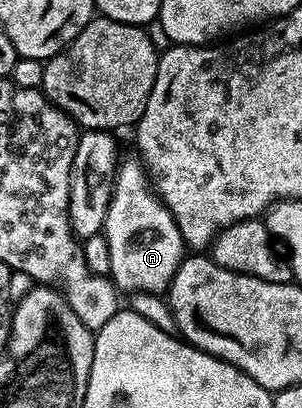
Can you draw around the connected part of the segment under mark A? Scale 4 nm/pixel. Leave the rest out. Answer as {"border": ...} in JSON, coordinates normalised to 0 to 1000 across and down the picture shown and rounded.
{"border":[[[411,385],[387,409],[334,571],[358,593],[371,650],[361,679],[397,713],[526,721],[563,703],[566,679],[606,645],[613,596],[579,532],[503,463],[457,385]]]}

